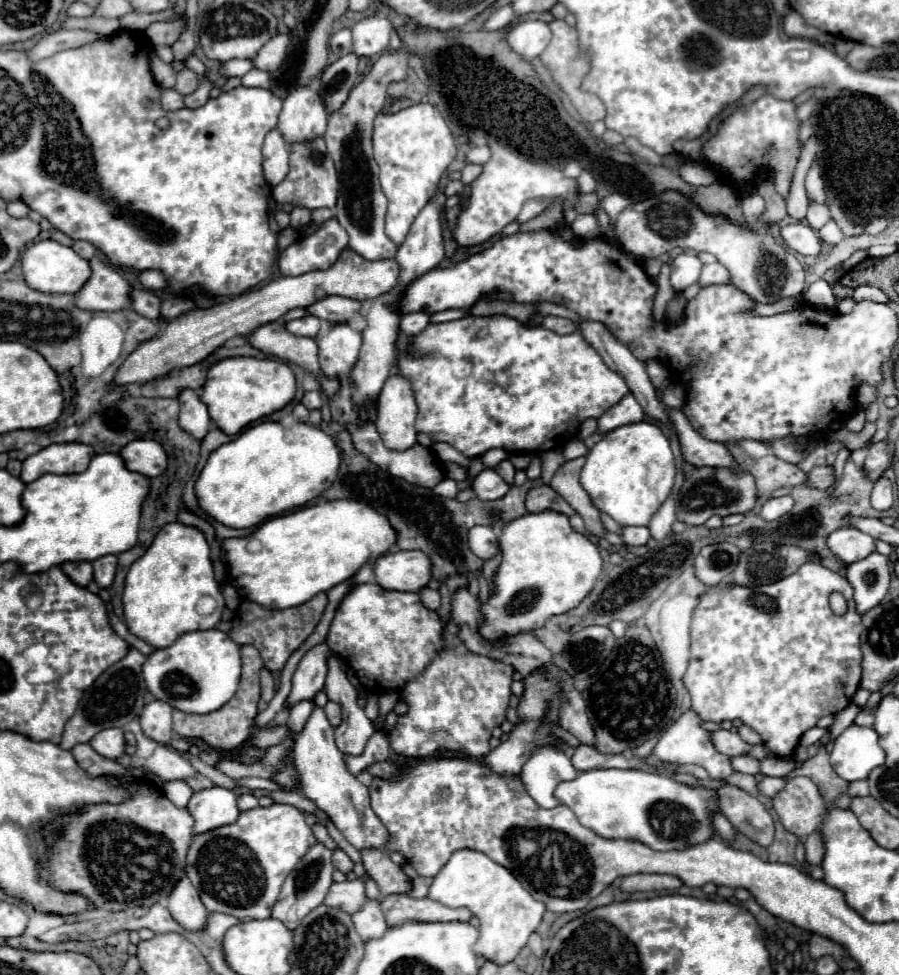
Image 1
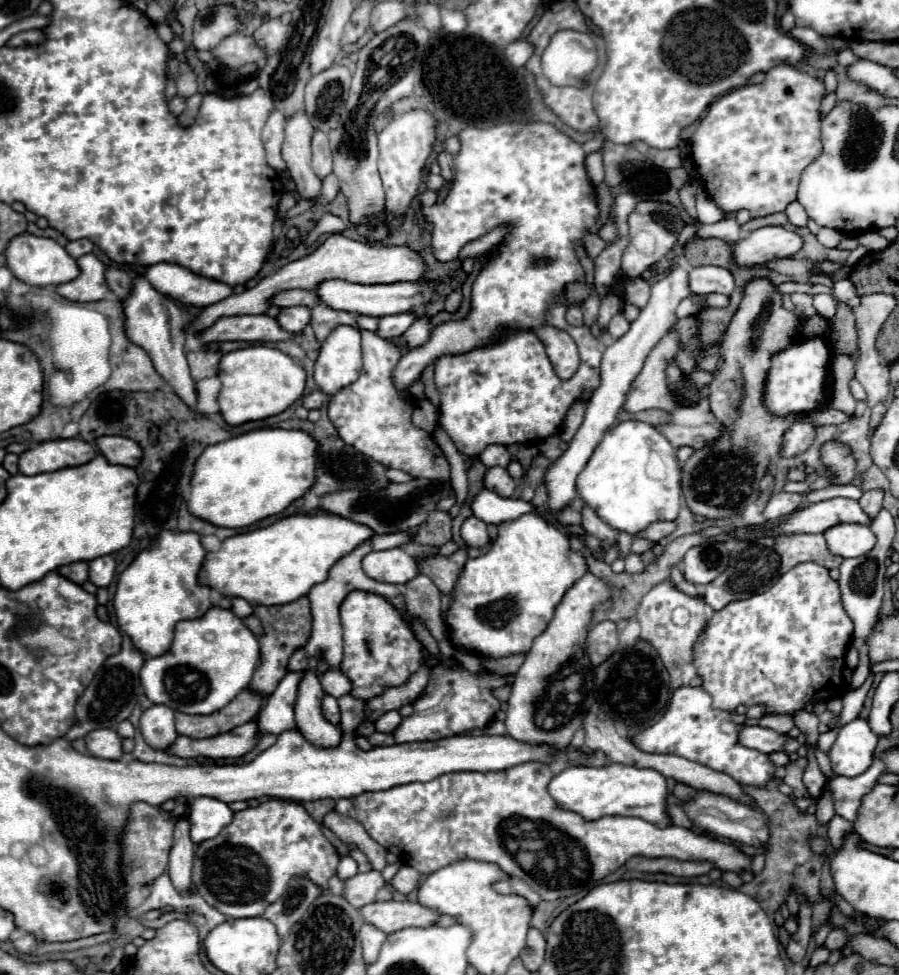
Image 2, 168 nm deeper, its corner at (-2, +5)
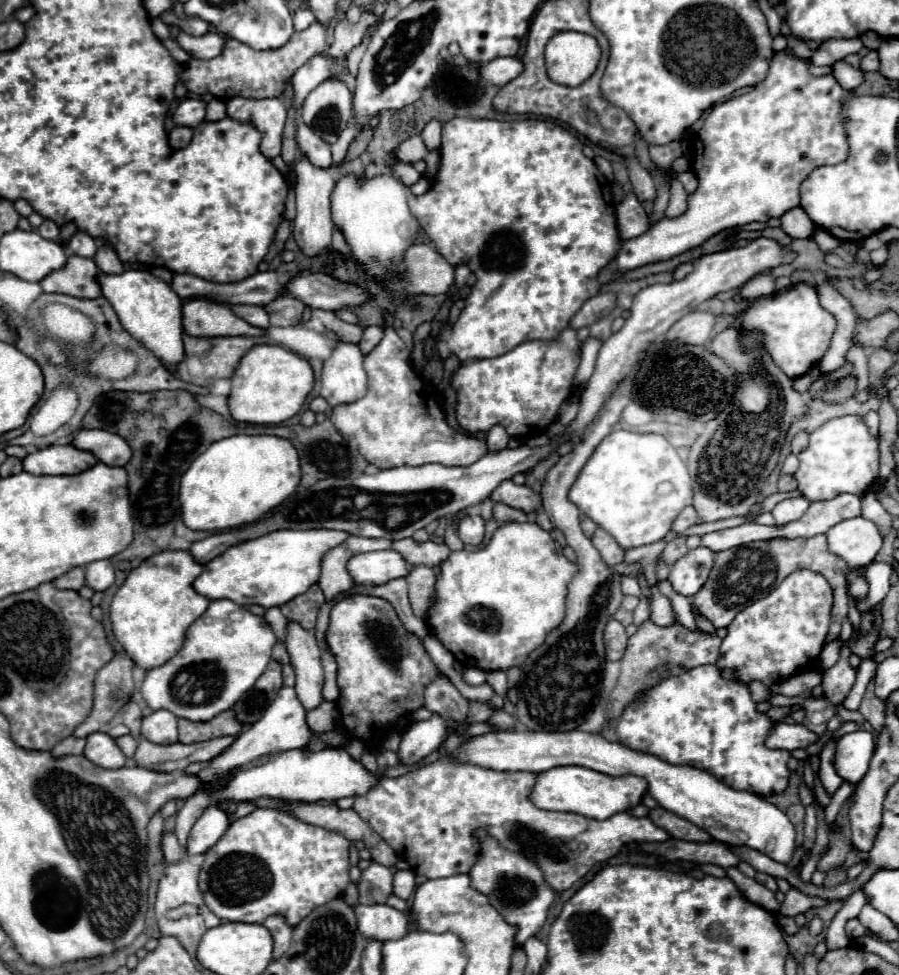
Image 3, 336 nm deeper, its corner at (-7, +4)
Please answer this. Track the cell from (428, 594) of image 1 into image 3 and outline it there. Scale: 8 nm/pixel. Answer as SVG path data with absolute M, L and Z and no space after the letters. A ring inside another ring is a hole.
M417 565L409 571L407 575L407 585L409 585L409 601L413 607L413 613L427 621L427 613L429 607L435 603L435 571L425 567L425 565Z

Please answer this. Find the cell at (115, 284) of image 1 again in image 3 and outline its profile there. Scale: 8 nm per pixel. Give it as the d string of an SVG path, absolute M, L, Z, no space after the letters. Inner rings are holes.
M71 255L63 269L53 271L41 281L41 287L45 293L65 293L79 299L97 299L101 297L99 267L93 259Z

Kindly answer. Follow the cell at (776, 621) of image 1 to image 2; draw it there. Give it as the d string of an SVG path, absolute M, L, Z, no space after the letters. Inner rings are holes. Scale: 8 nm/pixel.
M804 562L804 564L798 564L794 566L790 572L786 572L770 590L762 592L762 594L756 594L752 598L746 598L746 600L738 600L738 602L732 602L728 604L726 608L714 612L708 628L704 630L700 642L696 644L694 648L694 658L696 658L696 668L698 668L698 674L702 676L704 684L702 688L712 696L712 704L714 708L718 710L728 710L728 712L734 712L736 706L744 704L744 706L754 706L754 704L764 704L768 708L768 714L792 714L796 710L800 710L806 702L818 702L818 700L830 700L830 698L836 698L836 696L842 696L842 692L846 690L846 682L842 678L842 666L844 666L844 652L850 644L850 638L852 638L852 620L848 618L844 606L842 606L842 600L840 600L840 588L838 588L838 582L834 582L830 576L828 576L828 570L820 564L814 564L814 562Z

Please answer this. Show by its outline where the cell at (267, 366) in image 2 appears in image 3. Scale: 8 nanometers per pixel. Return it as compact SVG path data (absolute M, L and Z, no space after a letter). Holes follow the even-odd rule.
M255 345L239 361L231 377L229 411L235 421L277 425L299 413L313 389L313 369L307 359L279 345Z

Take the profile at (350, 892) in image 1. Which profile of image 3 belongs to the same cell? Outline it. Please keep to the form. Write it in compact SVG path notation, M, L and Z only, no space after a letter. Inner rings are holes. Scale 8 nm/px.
M373 861L361 873L357 887L359 887L359 903L361 905L385 903L393 891L393 873L387 867Z

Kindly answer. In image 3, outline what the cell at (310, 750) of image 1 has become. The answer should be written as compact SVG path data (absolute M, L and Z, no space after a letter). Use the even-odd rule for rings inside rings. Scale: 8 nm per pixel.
M289 623L285 647L291 655L291 665L297 675L295 691L301 705L311 711L321 705L323 695L323 669L319 661L319 647L313 631L305 631L301 625Z

